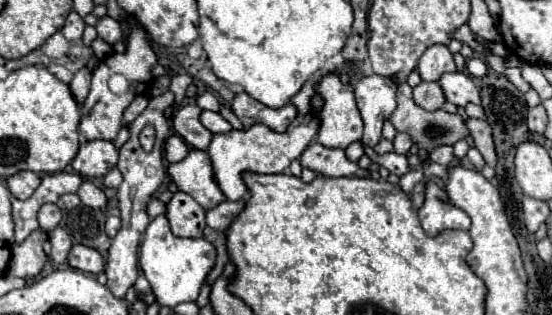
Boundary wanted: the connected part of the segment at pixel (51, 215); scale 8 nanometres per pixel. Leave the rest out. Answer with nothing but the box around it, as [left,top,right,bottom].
[39,203,61,233]

